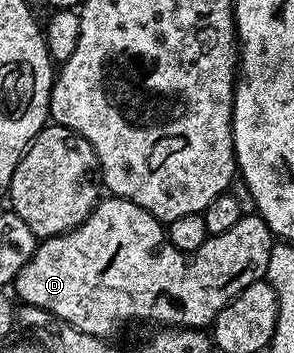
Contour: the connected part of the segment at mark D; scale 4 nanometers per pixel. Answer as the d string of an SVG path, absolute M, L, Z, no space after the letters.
M105 197L74 231L38 242L31 261L23 265L17 278L16 298L21 298L20 302L30 307L47 309L47 313L63 317L63 321L75 325L83 333L98 337L111 337L107 335L115 334L132 319L150 319L157 323L153 325L165 327L205 329L235 296L247 289L247 285L266 278L274 242L272 229L260 215L245 213L227 233L209 236L195 253L188 255L171 245L161 220L147 213L147 209L126 199Z

